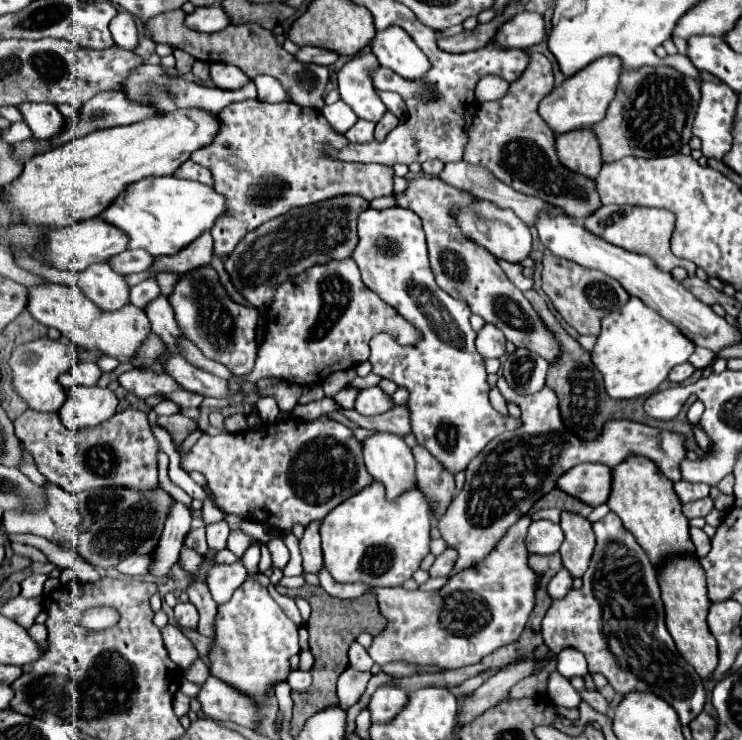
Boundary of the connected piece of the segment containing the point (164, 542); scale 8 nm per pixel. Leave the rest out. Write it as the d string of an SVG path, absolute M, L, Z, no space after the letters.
M174 502L168 512L168 518L166 518L162 538L156 548L158 556L154 558L154 564L150 566L150 572L154 576L168 574L172 570L172 566L178 562L178 554L184 544L184 536L190 530L190 524L192 524L190 506L186 506L182 502Z

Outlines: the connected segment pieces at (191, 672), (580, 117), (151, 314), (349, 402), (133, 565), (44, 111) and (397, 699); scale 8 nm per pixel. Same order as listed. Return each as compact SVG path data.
M200 658L194 660L194 662L190 664L190 668L184 670L184 678L190 680L190 682L194 682L194 684L198 684L198 686L202 686L202 684L206 682L206 678L208 678L208 668L206 668L206 664L204 664Z
M604 56L588 64L588 68L584 68L572 78L566 78L540 102L542 120L552 128L552 132L556 132L556 136L572 132L576 128L590 128L592 124L604 118L606 108L614 98L618 76L620 76L620 60L616 56Z
M160 294L144 310L146 310L146 316L152 324L152 332L156 332L168 344L168 348L172 348L174 352L180 352L178 346L176 346L176 340L182 338L184 334L176 326L174 310L172 310L170 302Z
M346 386L344 390L340 390L336 396L334 396L334 400L340 404L340 406L344 406L344 408L354 408L354 402L356 402L356 396L360 394L360 388L356 388L356 386Z
M128 556L128 560L122 560L116 570L126 576L146 576L150 566L150 556Z
M20 104L18 106L24 122L30 126L32 134L40 140L52 138L64 126L64 118L54 104Z
M382 686L372 694L372 700L368 704L372 722L388 722L394 720L408 704L408 694L404 690L392 688L392 686Z

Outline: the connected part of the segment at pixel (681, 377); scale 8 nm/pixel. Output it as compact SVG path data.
M684 362L684 364L680 364L680 366L676 366L676 368L672 368L672 372L670 372L670 380L672 382L676 382L676 384L680 384L680 382L684 382L692 372L694 372L696 368L692 368L692 364L690 362Z

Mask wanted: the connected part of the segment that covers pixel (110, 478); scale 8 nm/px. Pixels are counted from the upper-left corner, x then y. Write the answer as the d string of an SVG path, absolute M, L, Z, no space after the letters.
M26 410L16 422L16 436L32 452L38 470L46 480L62 486L70 494L80 494L92 488L134 488L136 492L158 488L157 454L159 444L150 430L146 412L124 410L116 412L104 424L86 428L84 432L68 432L60 424L58 412Z

